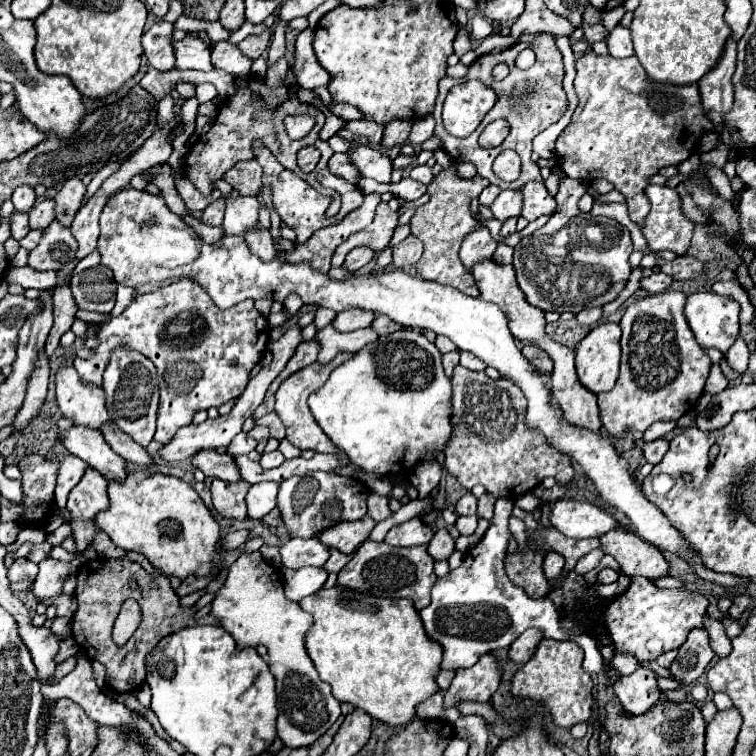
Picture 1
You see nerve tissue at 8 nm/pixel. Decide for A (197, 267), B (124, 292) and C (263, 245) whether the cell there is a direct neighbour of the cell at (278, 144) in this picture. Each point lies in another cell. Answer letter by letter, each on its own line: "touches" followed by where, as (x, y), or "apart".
A: apart
B: apart
C: apart

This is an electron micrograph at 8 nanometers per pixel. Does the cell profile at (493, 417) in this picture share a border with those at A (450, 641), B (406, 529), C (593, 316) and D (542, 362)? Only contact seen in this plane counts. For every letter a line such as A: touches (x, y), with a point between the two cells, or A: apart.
A: touches (506, 498)
B: apart
C: apart
D: apart

